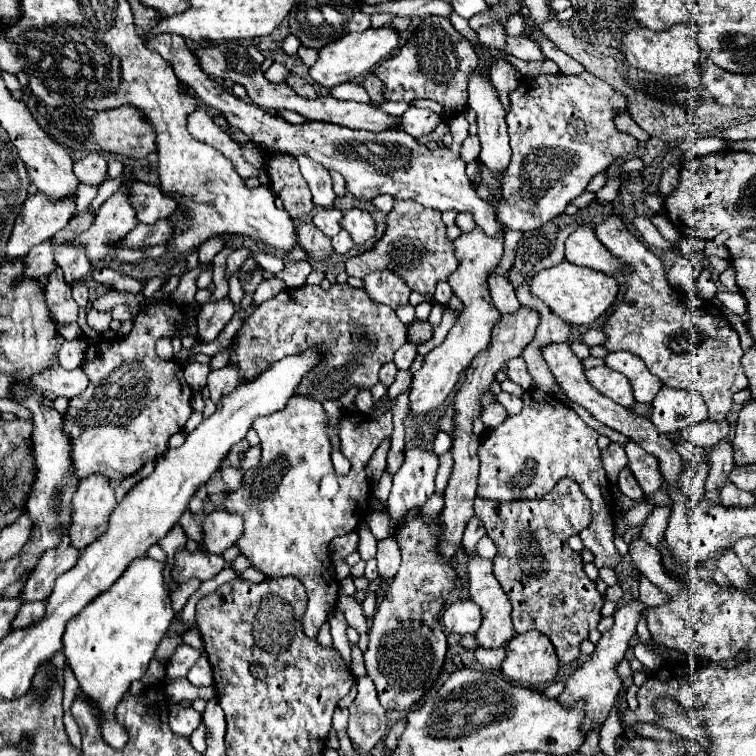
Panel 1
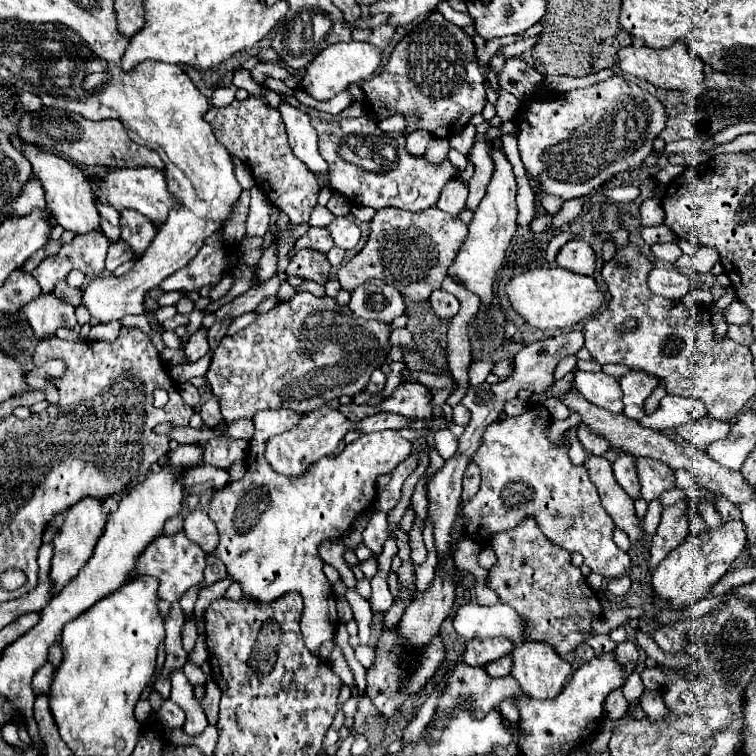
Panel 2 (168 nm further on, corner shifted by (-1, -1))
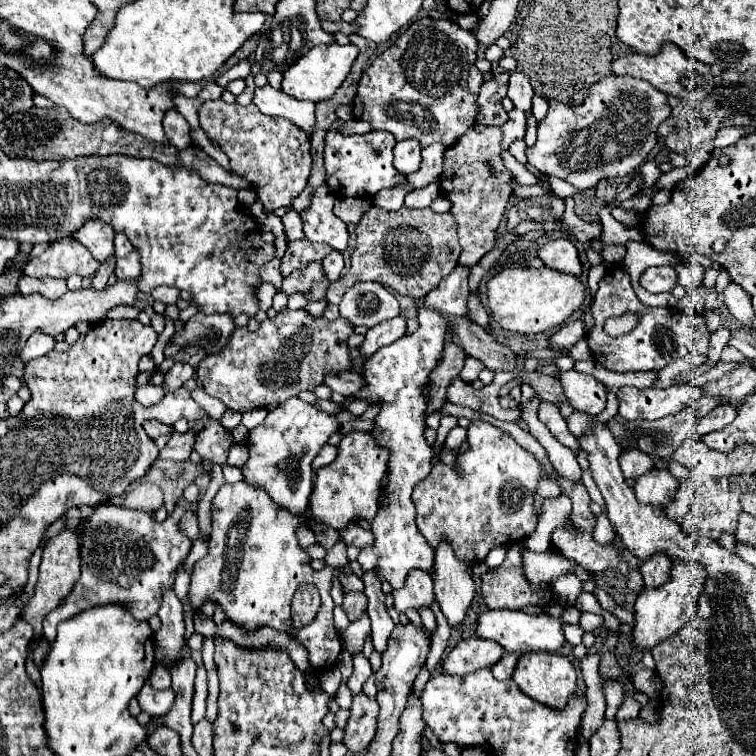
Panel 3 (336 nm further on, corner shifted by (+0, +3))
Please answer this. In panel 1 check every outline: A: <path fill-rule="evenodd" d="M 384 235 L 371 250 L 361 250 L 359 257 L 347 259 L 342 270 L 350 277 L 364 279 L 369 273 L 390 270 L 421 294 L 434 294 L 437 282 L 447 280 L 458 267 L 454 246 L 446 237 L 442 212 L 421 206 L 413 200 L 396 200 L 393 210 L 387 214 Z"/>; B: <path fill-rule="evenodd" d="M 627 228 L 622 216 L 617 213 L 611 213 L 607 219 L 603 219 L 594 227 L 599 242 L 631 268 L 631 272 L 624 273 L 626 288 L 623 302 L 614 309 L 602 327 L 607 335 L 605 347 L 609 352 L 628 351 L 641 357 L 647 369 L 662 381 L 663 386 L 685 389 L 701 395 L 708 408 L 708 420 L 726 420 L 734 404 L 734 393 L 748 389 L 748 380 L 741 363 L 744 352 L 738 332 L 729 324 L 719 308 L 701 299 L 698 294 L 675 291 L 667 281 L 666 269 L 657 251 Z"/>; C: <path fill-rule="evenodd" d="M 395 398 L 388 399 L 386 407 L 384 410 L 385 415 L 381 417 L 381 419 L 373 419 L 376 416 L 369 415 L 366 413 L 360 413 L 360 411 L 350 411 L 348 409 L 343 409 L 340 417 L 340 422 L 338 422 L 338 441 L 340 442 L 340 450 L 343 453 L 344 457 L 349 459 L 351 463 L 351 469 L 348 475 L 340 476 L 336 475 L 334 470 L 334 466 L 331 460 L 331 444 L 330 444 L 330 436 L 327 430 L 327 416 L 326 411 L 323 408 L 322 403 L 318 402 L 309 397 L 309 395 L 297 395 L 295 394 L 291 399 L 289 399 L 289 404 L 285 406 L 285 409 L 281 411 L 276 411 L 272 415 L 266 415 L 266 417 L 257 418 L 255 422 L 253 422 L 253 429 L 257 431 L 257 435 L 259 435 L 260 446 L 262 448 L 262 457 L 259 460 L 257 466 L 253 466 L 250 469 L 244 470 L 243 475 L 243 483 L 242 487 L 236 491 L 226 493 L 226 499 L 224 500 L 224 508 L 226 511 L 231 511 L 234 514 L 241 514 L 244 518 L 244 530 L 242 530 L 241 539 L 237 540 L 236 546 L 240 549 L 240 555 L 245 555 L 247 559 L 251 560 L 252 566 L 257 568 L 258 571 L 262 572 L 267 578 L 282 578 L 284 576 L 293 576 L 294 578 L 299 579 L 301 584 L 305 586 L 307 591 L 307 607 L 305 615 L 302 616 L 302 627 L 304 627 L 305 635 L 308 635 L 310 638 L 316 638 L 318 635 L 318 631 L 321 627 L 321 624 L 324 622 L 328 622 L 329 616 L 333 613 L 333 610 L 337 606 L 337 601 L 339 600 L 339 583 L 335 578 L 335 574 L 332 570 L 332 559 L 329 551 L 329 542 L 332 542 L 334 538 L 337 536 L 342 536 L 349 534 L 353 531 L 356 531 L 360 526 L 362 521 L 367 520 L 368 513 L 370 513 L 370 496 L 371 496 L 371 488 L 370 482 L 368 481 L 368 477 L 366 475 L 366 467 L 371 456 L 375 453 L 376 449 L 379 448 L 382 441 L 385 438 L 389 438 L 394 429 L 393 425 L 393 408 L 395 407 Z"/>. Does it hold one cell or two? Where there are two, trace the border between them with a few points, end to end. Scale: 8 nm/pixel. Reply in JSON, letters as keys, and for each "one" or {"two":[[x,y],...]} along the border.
{"A":"one","B":"one","C":"one"}

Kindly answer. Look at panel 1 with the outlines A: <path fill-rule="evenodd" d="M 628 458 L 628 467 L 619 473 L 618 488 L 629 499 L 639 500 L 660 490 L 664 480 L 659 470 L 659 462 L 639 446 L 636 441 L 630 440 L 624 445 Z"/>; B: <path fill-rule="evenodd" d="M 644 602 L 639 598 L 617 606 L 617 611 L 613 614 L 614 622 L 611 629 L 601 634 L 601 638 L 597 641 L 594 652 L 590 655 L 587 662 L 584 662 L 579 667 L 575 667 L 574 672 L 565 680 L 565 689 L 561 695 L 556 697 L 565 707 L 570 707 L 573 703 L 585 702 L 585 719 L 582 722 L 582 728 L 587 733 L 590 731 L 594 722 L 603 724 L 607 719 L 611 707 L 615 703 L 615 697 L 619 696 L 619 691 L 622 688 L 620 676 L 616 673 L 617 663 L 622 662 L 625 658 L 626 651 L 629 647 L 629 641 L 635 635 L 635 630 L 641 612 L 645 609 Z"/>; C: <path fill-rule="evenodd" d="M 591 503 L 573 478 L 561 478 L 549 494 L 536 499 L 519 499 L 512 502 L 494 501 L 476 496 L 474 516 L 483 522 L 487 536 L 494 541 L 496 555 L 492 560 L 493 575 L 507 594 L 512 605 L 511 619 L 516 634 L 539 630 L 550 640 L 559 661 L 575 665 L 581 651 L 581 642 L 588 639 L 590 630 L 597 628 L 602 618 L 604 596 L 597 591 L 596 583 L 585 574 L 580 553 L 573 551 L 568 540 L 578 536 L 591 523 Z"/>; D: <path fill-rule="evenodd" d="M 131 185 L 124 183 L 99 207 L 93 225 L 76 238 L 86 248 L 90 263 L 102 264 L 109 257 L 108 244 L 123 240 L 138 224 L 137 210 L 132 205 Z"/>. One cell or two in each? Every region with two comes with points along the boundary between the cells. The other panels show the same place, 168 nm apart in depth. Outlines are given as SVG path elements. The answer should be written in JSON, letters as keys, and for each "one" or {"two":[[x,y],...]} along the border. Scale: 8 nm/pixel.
{"A":{"two":[[628,467],[636,482],[645,492]]},"B":"one","C":"one","D":"one"}

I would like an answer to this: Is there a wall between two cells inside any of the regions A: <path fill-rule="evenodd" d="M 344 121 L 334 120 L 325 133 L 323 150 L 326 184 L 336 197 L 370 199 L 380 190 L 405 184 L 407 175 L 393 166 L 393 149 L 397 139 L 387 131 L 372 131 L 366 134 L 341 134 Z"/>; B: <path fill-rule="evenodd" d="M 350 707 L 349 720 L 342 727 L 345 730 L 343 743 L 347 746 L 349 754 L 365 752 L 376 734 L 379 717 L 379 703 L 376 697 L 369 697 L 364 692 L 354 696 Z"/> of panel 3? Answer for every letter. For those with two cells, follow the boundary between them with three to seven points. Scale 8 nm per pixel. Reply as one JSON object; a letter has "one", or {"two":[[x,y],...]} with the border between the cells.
{"A":"one","B":"one"}

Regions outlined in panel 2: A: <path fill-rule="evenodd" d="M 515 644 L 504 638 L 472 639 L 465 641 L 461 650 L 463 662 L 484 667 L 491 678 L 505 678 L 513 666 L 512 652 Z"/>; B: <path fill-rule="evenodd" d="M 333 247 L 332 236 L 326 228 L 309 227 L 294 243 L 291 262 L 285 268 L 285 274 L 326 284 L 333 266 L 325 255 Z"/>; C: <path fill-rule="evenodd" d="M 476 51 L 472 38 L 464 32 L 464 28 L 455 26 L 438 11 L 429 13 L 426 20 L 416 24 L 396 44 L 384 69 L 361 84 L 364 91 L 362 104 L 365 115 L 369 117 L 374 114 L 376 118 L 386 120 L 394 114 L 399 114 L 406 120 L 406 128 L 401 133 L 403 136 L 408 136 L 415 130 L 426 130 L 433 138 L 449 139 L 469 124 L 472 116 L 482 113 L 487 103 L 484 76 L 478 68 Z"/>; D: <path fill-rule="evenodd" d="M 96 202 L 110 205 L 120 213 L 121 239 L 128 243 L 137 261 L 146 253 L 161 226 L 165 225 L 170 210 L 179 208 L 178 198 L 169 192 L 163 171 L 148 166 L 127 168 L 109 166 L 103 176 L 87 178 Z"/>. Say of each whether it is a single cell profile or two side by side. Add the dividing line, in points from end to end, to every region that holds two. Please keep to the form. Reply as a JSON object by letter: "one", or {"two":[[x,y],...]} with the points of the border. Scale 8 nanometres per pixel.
{"A":{"two":[[511,655],[502,655],[483,666]]},"B":{"two":[[293,252],[306,248],[320,251],[324,255]]},"C":"one","D":{"two":[[120,213],[124,209],[134,209],[158,229]]}}

